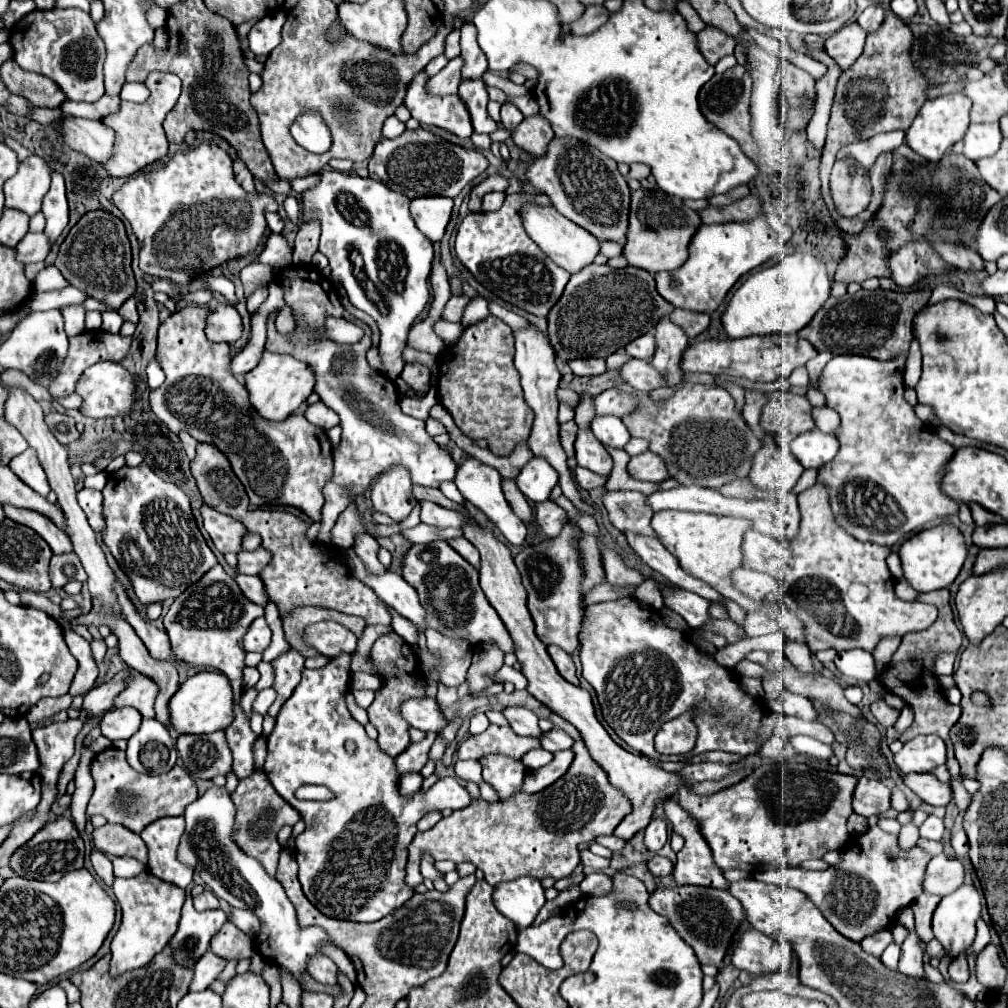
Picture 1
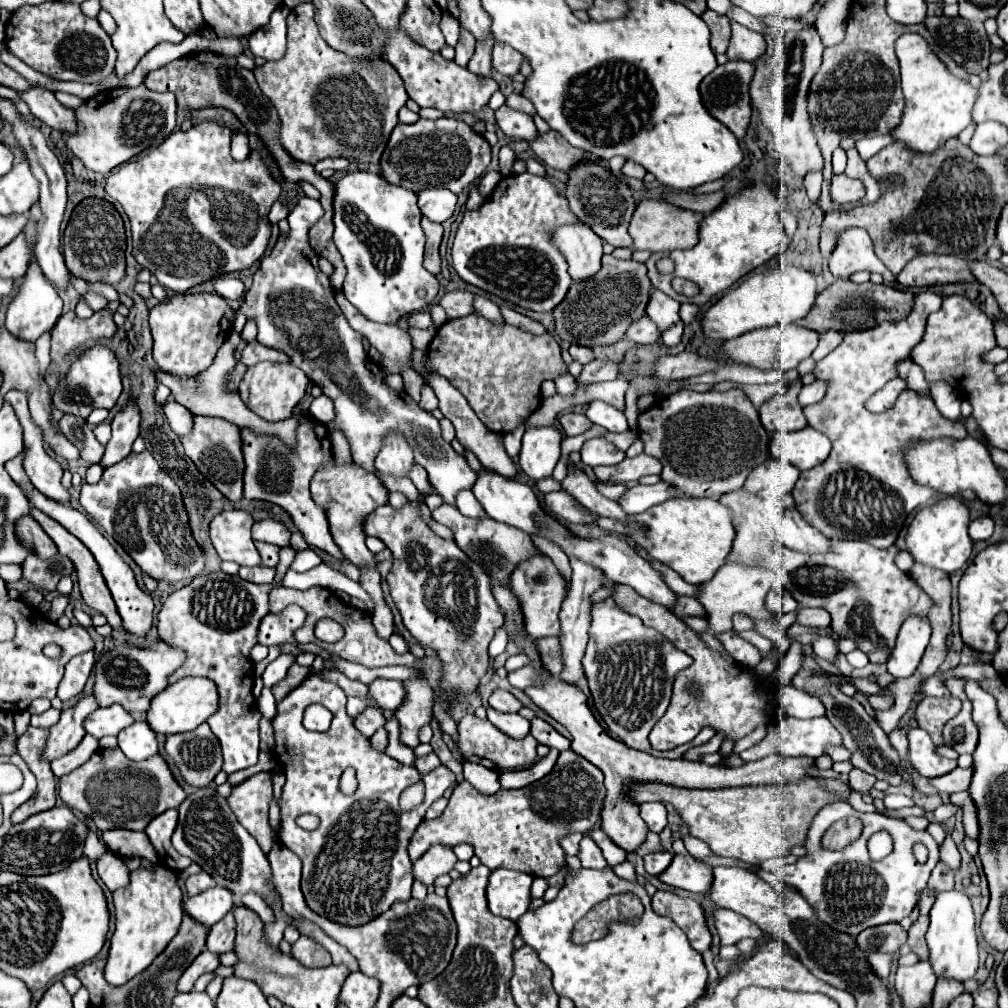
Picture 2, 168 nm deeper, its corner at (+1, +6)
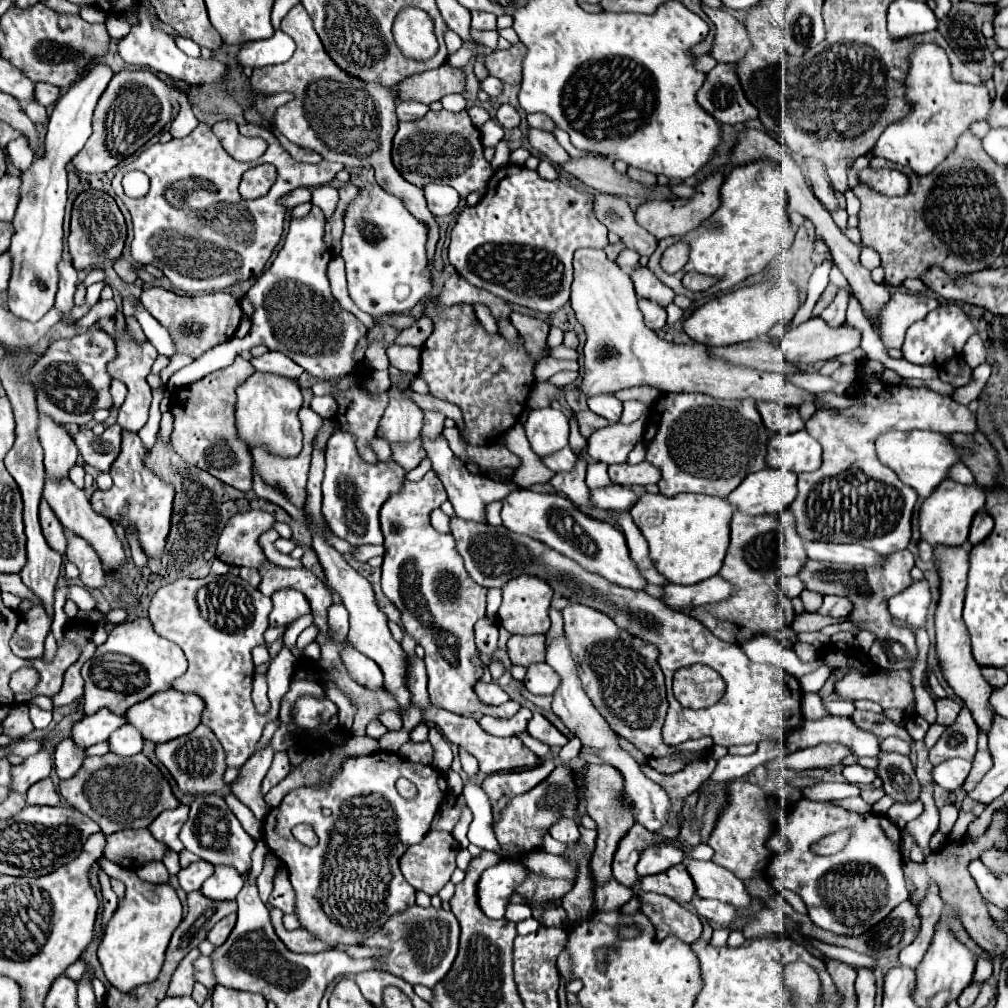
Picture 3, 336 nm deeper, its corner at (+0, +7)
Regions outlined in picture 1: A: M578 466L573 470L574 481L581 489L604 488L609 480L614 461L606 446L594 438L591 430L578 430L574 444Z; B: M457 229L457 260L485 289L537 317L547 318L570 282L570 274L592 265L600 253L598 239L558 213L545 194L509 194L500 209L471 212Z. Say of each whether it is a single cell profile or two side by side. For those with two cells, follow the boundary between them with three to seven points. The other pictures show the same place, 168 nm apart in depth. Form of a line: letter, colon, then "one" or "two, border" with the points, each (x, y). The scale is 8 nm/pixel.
A: two, border (578, 466), (584, 466), (601, 475), (608, 476)
B: two, border (551, 206), (527, 204), (520, 212), (522, 224), (528, 236), (556, 264), (570, 273)

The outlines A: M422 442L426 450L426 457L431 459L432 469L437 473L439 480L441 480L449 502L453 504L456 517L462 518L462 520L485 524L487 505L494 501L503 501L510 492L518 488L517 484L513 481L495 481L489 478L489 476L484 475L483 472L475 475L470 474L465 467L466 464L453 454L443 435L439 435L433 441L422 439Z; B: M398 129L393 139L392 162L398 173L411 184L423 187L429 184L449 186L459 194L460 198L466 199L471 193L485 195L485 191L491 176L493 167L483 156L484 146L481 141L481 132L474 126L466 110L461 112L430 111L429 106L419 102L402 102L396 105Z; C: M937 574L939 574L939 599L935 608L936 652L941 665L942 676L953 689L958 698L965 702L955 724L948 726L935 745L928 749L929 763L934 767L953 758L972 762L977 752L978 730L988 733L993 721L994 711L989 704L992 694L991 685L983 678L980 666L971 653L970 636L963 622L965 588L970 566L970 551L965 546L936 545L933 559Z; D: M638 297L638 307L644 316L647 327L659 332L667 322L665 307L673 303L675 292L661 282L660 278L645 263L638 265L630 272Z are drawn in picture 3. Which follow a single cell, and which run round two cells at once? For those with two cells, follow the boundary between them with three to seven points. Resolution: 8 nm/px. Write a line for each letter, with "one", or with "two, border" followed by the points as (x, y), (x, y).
A: one
B: two, border (430, 111), (427, 111), (417, 119), (398, 121)
C: two, border (964, 706), (970, 711), (971, 717), (978, 729)
D: two, border (638, 298), (651, 298), (654, 301), (660, 302), (664, 307)

